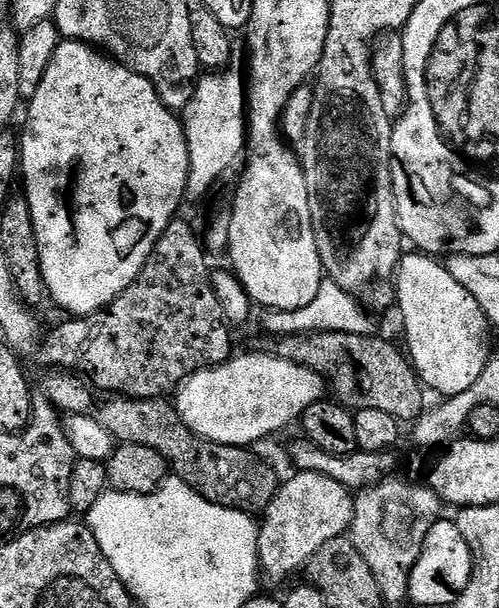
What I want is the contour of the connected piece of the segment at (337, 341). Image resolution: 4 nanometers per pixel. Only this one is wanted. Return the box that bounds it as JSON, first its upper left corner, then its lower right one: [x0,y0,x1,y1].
[278,333,425,423]

